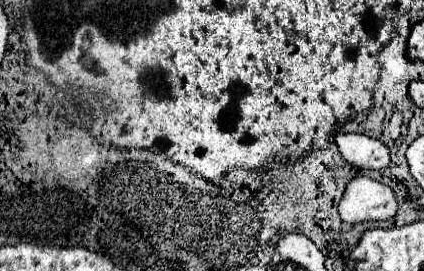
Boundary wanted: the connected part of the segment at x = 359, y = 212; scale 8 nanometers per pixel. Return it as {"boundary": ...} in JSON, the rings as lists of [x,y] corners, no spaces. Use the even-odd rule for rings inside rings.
{"boundary":[[[358,175],[346,185],[346,191],[338,203],[338,213],[346,225],[392,219],[396,211],[398,203],[394,191],[388,185],[364,175]]]}

